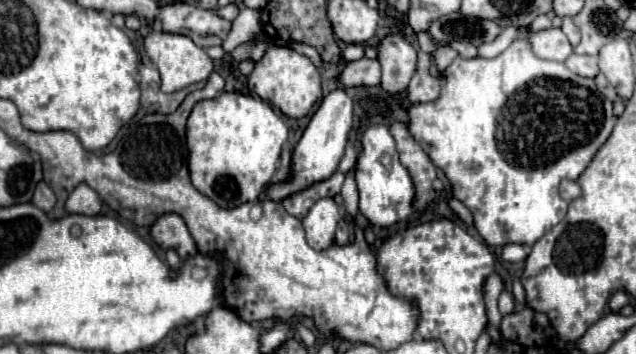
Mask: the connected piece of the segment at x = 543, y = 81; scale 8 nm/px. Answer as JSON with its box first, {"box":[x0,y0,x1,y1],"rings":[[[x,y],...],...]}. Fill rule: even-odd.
{"box":[408,37,616,247],"rings":[[[526,37],[522,39],[516,39],[510,43],[510,47],[500,53],[498,57],[494,59],[484,59],[484,57],[472,57],[472,59],[464,59],[464,57],[456,57],[452,61],[452,65],[444,71],[444,75],[440,77],[440,97],[432,103],[416,103],[416,105],[410,105],[408,107],[408,131],[412,133],[412,137],[416,137],[416,141],[420,141],[422,149],[428,153],[430,161],[444,171],[446,179],[450,181],[452,185],[452,193],[458,201],[462,201],[474,215],[474,225],[480,233],[480,237],[490,245],[490,247],[496,247],[496,245],[510,245],[510,243],[520,243],[520,245],[528,245],[532,247],[544,233],[548,233],[554,225],[558,225],[566,211],[568,211],[568,203],[558,195],[558,183],[562,179],[572,179],[572,181],[578,181],[578,177],[582,175],[582,171],[590,165],[592,157],[596,155],[596,151],[604,145],[604,141],[610,137],[612,133],[612,127],[616,123],[616,117],[612,113],[612,101],[606,99],[594,85],[592,79],[586,79],[586,77],[580,77],[580,75],[574,75],[570,69],[566,69],[564,63],[556,63],[556,61],[546,61],[546,59],[540,59],[532,53],[532,47],[530,47],[530,41]],[[498,195],[506,197],[506,201],[500,201]]]}

